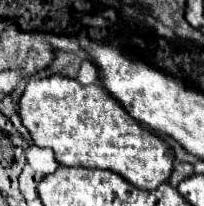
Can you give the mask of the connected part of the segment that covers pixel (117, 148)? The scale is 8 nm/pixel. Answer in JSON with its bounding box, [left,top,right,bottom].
[18,75,172,189]

